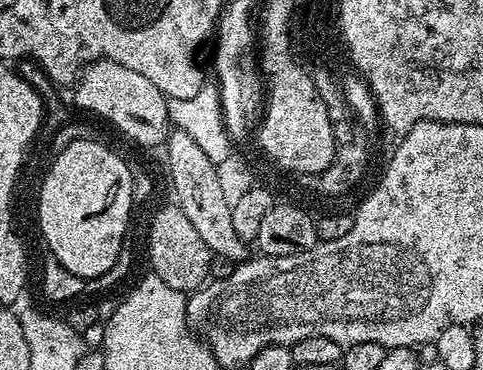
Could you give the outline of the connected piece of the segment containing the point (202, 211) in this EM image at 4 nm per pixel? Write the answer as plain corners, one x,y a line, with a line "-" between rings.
173,128
169,132
166,142
167,149
168,173
172,176
172,189
176,192
176,197
174,197
175,204
180,206
181,211
186,215
186,219
190,219
192,226
198,230
198,236
206,242
206,247
210,247
213,258
220,258
233,263
243,262
249,256
249,246
240,238
238,231
234,231
232,207
228,205
222,193
222,183
219,182
217,173
217,162
206,159
206,155
202,152
202,147
198,147
198,143
194,143
194,139
190,139
190,135
186,135
177,128

